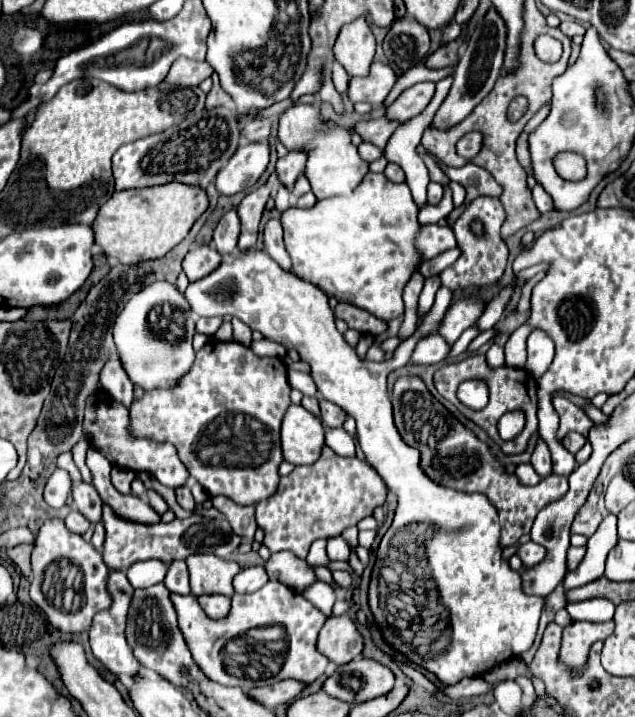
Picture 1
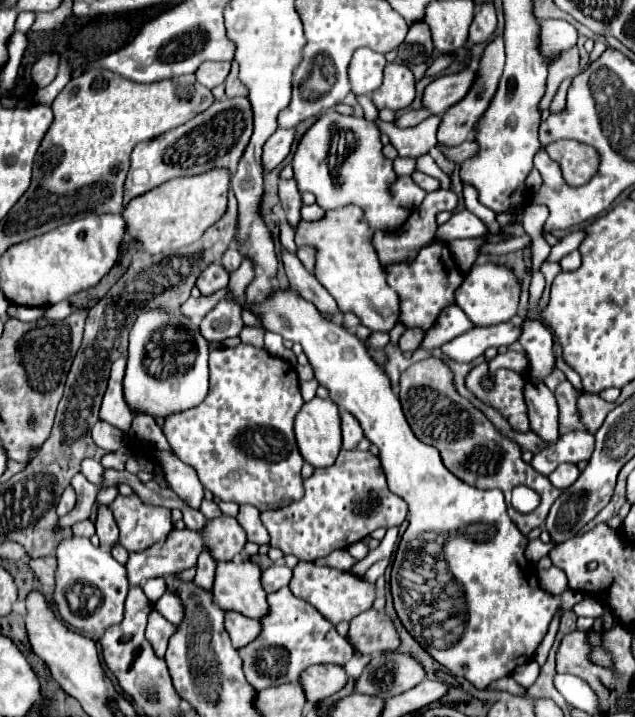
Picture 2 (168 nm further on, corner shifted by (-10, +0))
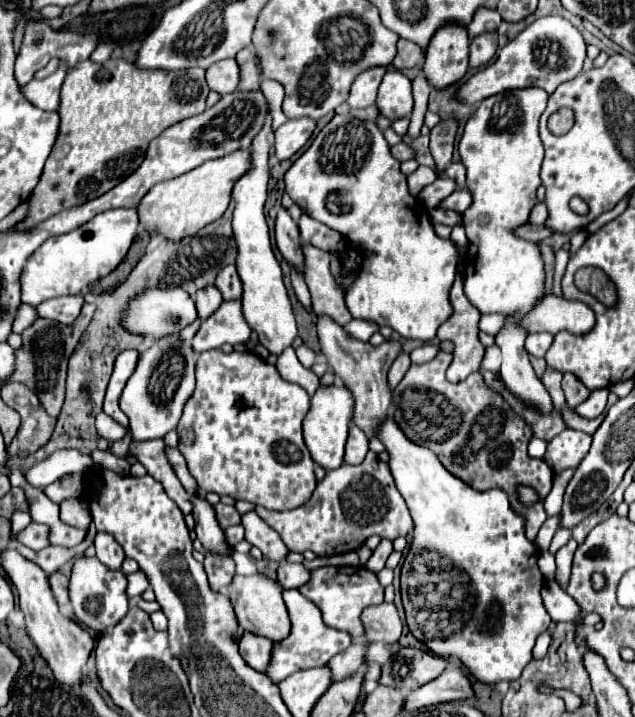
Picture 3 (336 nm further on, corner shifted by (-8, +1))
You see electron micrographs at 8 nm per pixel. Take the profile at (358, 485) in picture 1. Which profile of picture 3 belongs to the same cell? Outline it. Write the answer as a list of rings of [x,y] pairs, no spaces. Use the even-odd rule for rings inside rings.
[[[373,451],[367,453],[367,457],[365,457],[365,461],[361,465],[341,465],[337,469],[327,471],[325,479],[317,483],[317,489],[313,493],[313,497],[305,505],[301,505],[301,507],[297,507],[293,511],[269,511],[265,507],[257,507],[255,513],[269,527],[273,527],[281,535],[281,539],[285,541],[285,545],[291,551],[303,553],[303,551],[309,549],[319,557],[323,557],[323,555],[341,555],[341,553],[355,551],[371,535],[379,535],[383,539],[395,541],[397,537],[407,537],[409,531],[413,529],[413,519],[409,515],[409,509],[407,509],[401,493],[395,487],[389,465],[379,461],[377,453],[373,453]]]

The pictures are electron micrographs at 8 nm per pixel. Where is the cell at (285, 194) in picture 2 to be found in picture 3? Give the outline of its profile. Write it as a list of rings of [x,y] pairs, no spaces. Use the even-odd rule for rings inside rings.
[[[285,209],[279,211],[275,221],[275,243],[281,251],[283,259],[295,267],[299,273],[303,273],[303,251],[301,251],[301,237],[297,223],[289,217]]]

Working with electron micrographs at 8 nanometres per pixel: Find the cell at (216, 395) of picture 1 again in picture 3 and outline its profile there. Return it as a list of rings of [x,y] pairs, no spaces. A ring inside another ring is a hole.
[[[221,349],[205,351],[197,357],[197,385],[193,399],[185,403],[183,417],[177,425],[179,451],[185,455],[191,475],[197,479],[201,491],[231,495],[273,511],[289,511],[309,501],[315,491],[315,461],[305,447],[301,423],[309,411],[309,395],[303,387],[283,381],[277,369],[251,351],[223,353]]]

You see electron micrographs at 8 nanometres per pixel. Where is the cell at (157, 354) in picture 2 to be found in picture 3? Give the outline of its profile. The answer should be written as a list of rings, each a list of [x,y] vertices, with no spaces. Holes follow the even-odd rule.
[[[177,335],[157,339],[153,347],[141,351],[139,365],[127,381],[121,395],[121,409],[129,417],[133,441],[149,441],[165,437],[181,419],[185,401],[195,389],[195,355],[189,341],[179,341]]]

